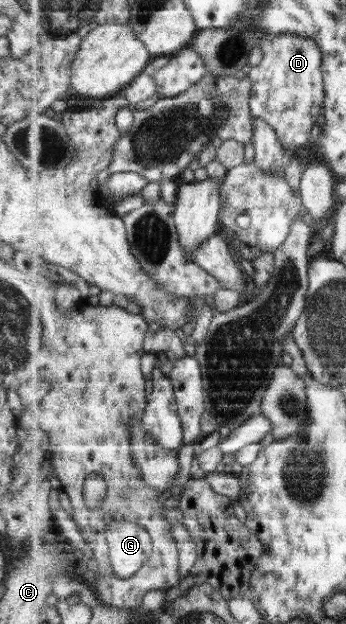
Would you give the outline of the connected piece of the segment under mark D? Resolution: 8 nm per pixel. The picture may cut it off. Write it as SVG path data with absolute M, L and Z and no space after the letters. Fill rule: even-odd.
M271 33L261 39L260 47L266 52L266 57L260 65L254 65L250 75L254 79L254 95L252 98L253 113L270 122L278 133L284 145L295 151L312 142L312 129L320 121L320 115L325 113L327 106L327 79L324 77L324 50L316 39L298 35L298 33Z

